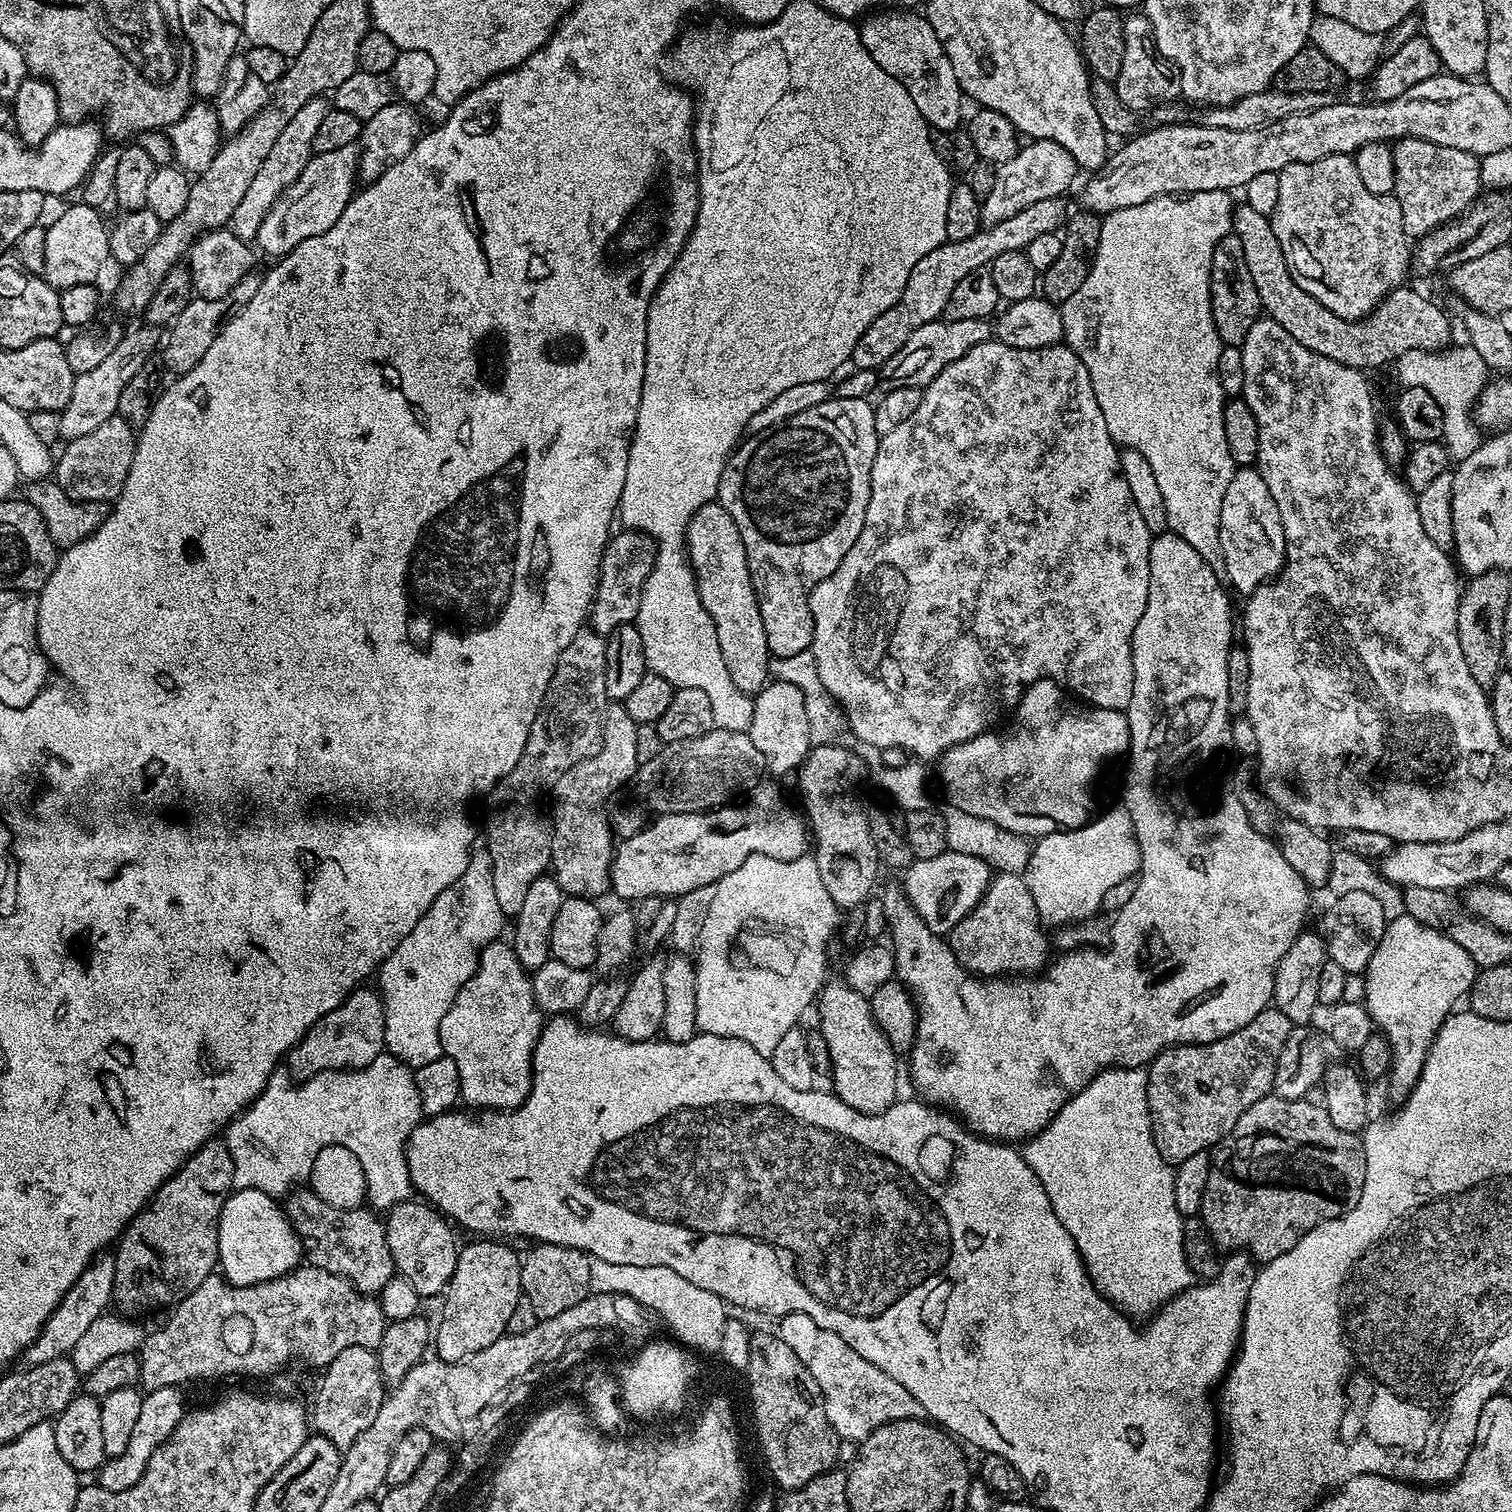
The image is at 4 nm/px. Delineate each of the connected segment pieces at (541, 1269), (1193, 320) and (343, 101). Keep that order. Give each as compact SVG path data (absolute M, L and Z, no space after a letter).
M537 1243L528 1253L523 1253L520 1262L520 1290L523 1296L530 1298L530 1306L534 1306L537 1320L554 1318L554 1314L562 1314L562 1310L570 1310L570 1306L578 1306L578 1302L582 1302L592 1292L590 1259L577 1248L567 1248L561 1244Z
M1210 190L1209 192L1193 192L1191 194L1159 196L1150 198L1150 202L1141 202L1138 206L1126 206L1126 210L1114 210L1107 213L1100 221L1100 237L1095 252L1091 253L1086 282L1082 282L1082 290L1066 302L1059 305L1064 326L1063 343L1071 348L1078 358L1082 358L1082 366L1086 366L1086 374L1090 374L1090 386L1094 386L1094 398L1098 398L1098 406L1102 406L1102 418L1106 418L1106 430L1110 438L1118 446L1133 448L1142 454L1154 470L1155 481L1158 482L1166 506L1167 527L1174 534L1186 538L1198 554L1214 570L1214 574L1222 581L1227 581L1226 562L1222 559L1220 545L1220 515L1222 514L1222 498L1226 498L1226 486L1230 486L1230 478L1236 473L1238 465L1230 458L1230 446L1226 446L1226 430L1224 429L1224 384L1220 381L1220 351L1222 345L1216 323L1212 317L1212 295L1210 294L1210 274L1214 246L1222 238L1232 232L1231 191Z
M403 50L398 54L394 66L382 74L370 74L357 70L342 86L338 86L334 93L334 107L338 110L346 110L346 114L354 114L361 122L369 120L378 110L391 104L410 104L420 106L424 99L429 99L434 90L434 58L422 50Z

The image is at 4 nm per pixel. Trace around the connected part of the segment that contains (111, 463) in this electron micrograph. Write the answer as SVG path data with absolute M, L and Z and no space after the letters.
M121 416L106 418L102 426L82 434L82 438L67 441L55 457L54 479L72 500L102 500L114 502L126 486L130 462L134 462L137 433Z

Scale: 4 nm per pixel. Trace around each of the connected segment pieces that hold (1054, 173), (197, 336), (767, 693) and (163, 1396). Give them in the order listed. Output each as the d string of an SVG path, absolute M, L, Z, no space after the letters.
M1035 140L1026 143L1010 158L1010 162L996 168L994 187L990 194L982 197L980 218L985 225L991 226L1006 218L1014 218L1026 206L1034 206L1034 202L1042 202L1042 198L1063 197L1064 191L1076 180L1078 165L1074 158L1058 144L1048 140Z
M253 270L247 272L242 278L242 282L238 282L238 286L234 286L234 290L230 290L230 294L226 294L222 298L206 298L205 300L193 298L186 306L186 310L182 310L182 314L178 314L178 318L172 320L163 337L163 367L168 372L172 371L172 374L183 374L194 370L194 366L198 366L198 362L202 362L206 350L210 350L214 338L218 338L218 334L224 329L225 324L238 315L242 306L246 306L246 302L250 302L250 298L254 298L254 294L258 294L258 286L262 286L263 281L263 275L259 271Z
M776 680L764 685L761 692L755 693L752 701L754 718L750 722L747 734L758 746L764 759L764 767L772 772L795 773L808 757L810 742L810 722L806 714L806 698L798 686L787 684L785 680Z
M179 1387L159 1388L145 1395L142 1402L142 1414L138 1414L138 1422L134 1425L134 1434L130 1434L130 1442L126 1442L126 1450L122 1454L105 1459L104 1463L98 1469L99 1487L106 1490L130 1490L138 1478L146 1470L146 1462L174 1434L180 1419L184 1417L186 1405L184 1405L184 1396Z

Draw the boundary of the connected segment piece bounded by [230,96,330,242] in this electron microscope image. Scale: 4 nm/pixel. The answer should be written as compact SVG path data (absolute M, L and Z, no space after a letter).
M316 96L286 122L282 134L278 134L278 142L270 146L270 154L262 158L262 166L258 166L258 174L254 174L254 179L250 182L250 190L246 190L246 195L242 197L242 202L238 202L238 210L234 210L230 227L239 240L245 242L255 241L256 235L260 233L260 228L264 224L264 219L268 212L276 205L280 195L283 194L290 185L306 170L306 162L310 162L314 155L314 133L318 131L318 126L322 123L322 118L330 111L330 104L324 96Z

